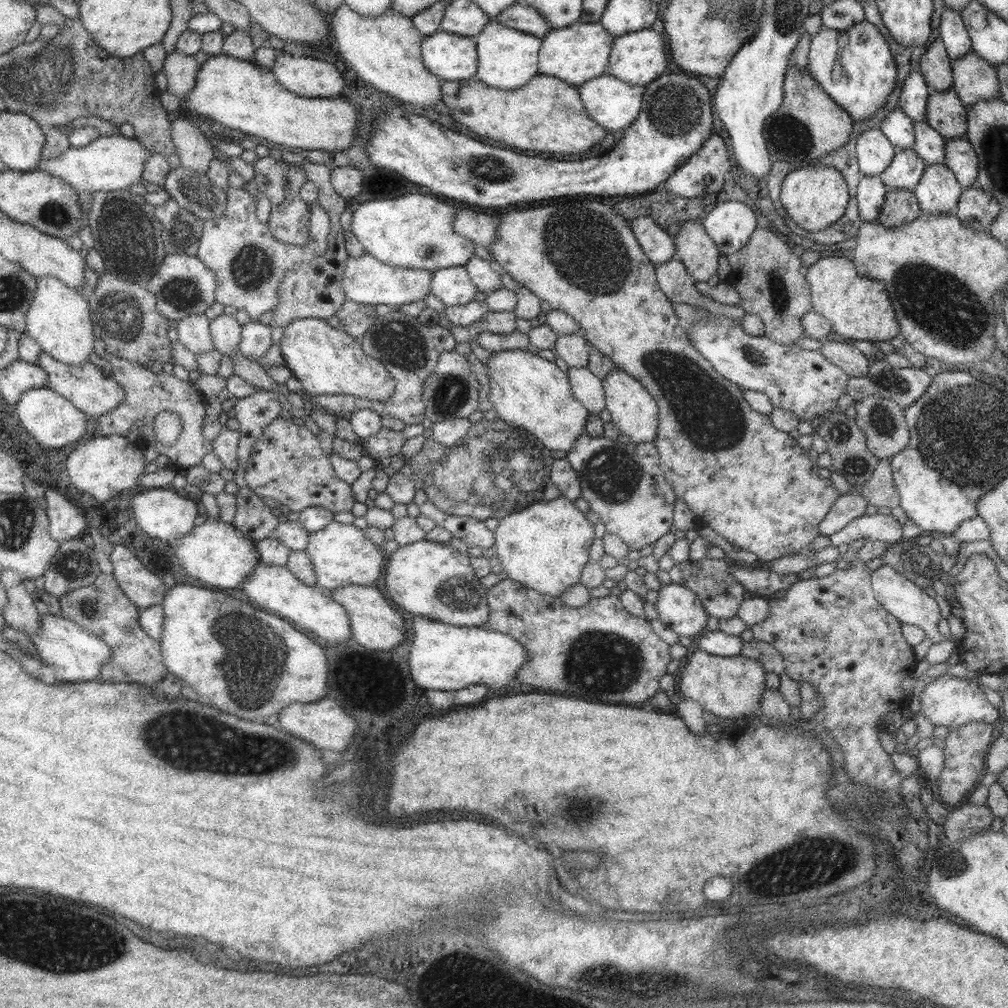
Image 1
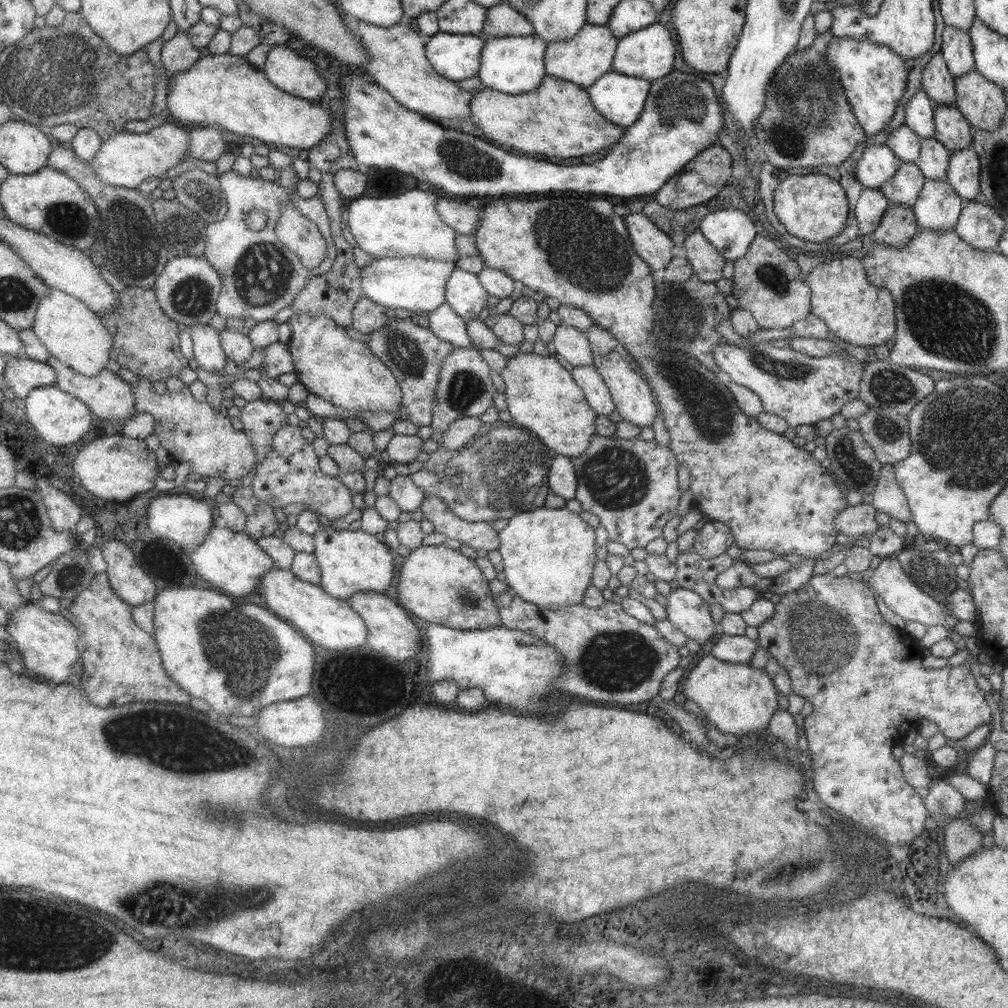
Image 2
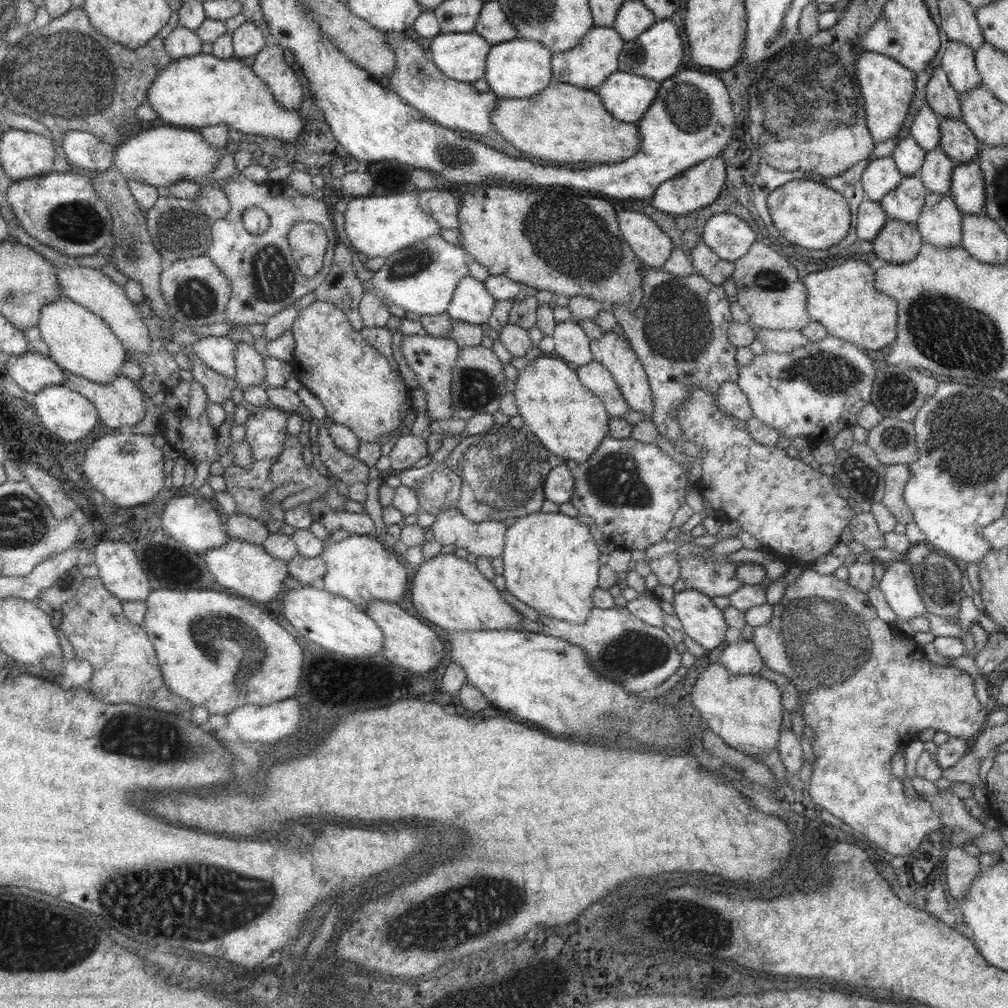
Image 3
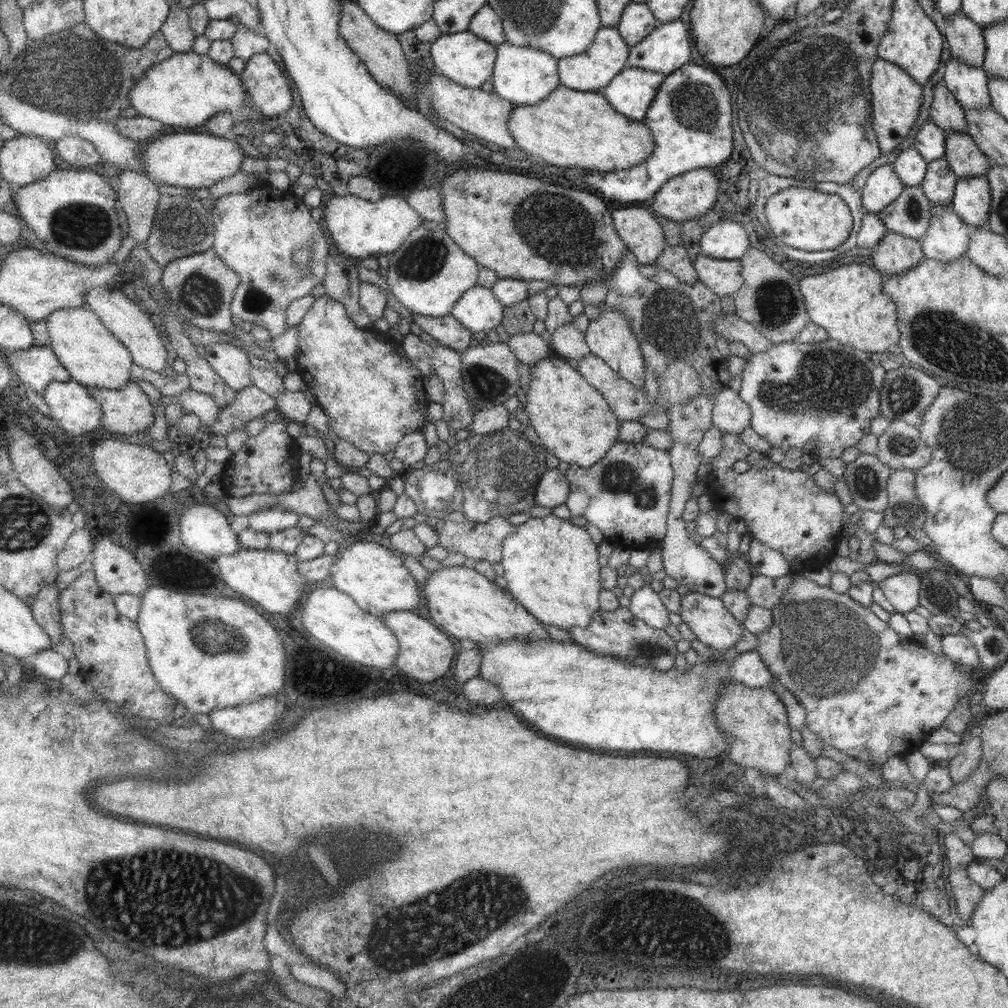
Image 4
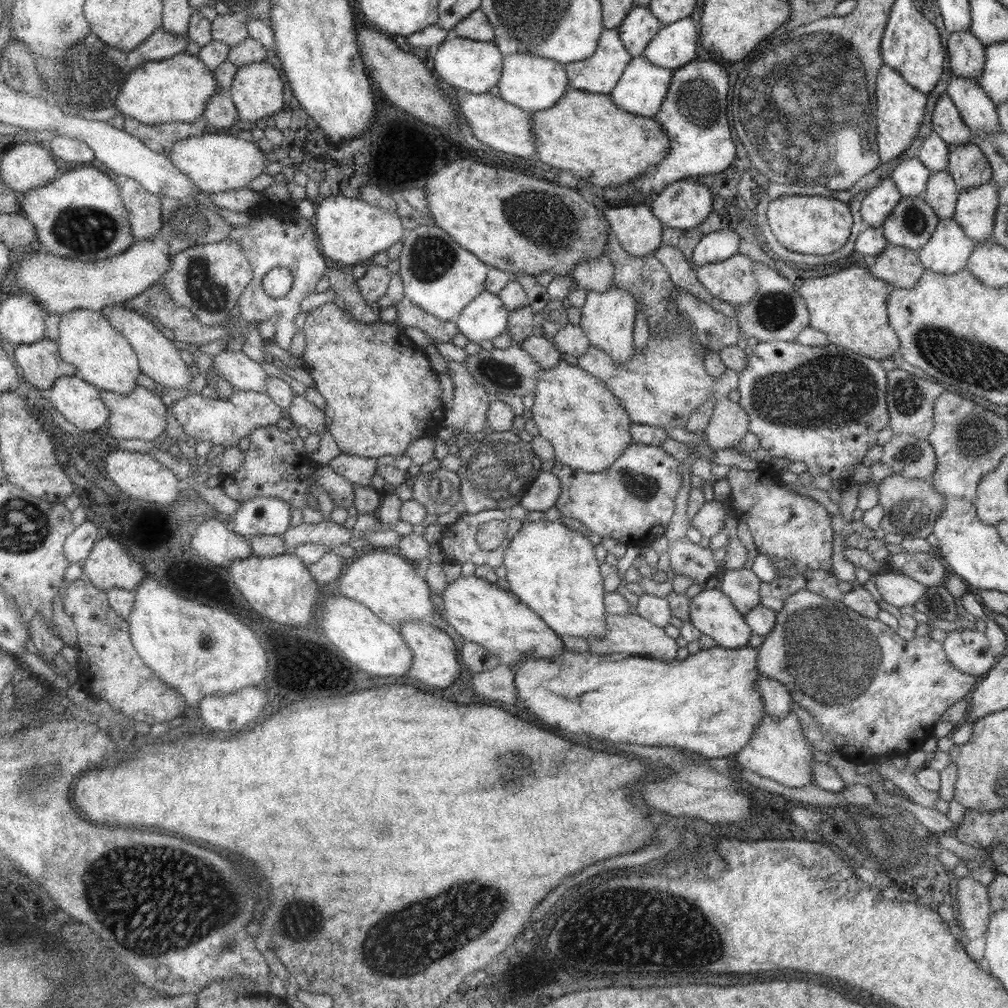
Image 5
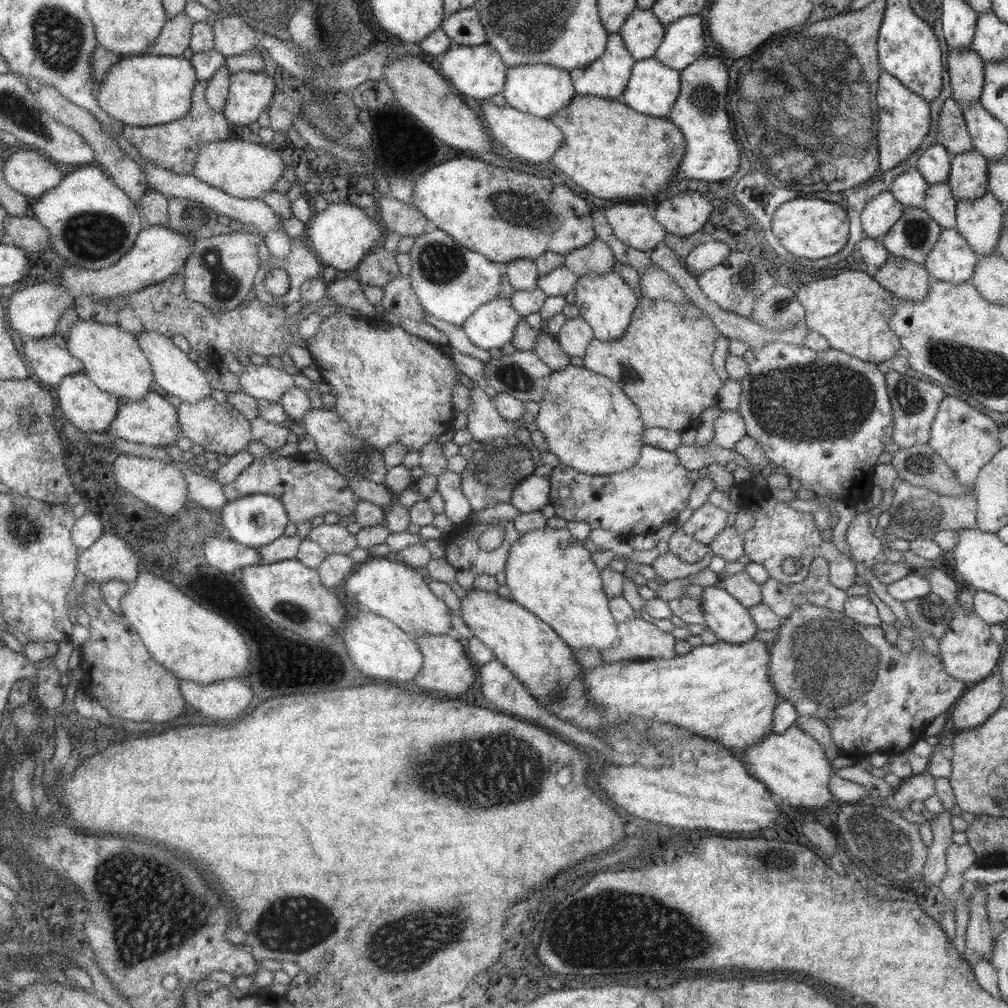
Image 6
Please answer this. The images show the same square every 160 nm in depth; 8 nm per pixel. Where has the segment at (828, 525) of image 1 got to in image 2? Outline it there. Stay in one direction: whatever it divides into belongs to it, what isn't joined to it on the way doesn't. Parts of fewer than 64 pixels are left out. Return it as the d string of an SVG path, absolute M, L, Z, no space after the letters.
M863 502L856 506L847 506L836 516L835 528L841 536L850 536L858 541L861 534L873 534L879 527L875 521L875 508Z

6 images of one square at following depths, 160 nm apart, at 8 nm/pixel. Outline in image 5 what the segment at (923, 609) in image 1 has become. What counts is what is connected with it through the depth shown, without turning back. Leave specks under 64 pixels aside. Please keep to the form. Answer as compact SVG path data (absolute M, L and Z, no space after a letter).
M895 570L874 576L874 584L881 598L897 608L914 605L926 591L926 586Z

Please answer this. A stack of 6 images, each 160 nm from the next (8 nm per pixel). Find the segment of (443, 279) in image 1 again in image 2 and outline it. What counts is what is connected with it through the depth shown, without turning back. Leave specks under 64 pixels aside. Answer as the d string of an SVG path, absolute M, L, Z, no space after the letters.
M455 267L451 275L449 275L449 279L447 279L447 283L445 283L444 296L445 303L447 303L451 307L451 310L465 322L477 318L479 310L486 306L485 300L487 300L488 297L487 292L481 287L477 276L471 274L471 272L465 272L465 270L459 269L459 267Z

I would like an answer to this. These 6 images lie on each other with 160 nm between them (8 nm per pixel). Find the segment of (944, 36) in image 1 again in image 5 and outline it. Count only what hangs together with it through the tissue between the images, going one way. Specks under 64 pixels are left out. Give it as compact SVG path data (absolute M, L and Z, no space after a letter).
M950 76L945 92L961 115L965 126L973 133L1000 130L996 105L985 96L978 81L969 78Z

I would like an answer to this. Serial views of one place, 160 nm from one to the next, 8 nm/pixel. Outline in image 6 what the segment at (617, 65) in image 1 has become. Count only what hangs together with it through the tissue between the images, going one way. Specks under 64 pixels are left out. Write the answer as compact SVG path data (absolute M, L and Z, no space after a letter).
M687 15L665 26L663 38L652 57L681 72L703 54L703 46L703 18L699 15Z

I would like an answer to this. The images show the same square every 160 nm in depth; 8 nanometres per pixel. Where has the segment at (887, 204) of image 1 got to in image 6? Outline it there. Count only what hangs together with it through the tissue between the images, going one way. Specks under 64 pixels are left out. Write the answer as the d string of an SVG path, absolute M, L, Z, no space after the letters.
M887 256L872 278L896 300L913 302L925 299L931 280L923 265L895 256Z

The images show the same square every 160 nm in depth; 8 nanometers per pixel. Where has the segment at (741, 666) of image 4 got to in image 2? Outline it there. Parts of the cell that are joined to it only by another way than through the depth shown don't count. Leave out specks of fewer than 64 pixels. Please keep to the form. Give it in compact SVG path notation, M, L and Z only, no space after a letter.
M725 633L711 647L710 655L721 662L749 664L758 644L746 635L729 636Z

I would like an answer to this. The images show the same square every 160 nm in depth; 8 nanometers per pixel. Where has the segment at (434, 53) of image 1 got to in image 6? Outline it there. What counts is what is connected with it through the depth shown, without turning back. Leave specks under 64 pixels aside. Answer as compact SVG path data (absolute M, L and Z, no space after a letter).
M489 44L477 46L450 46L440 60L439 73L460 96L485 101L497 92L503 92L506 70L500 54Z

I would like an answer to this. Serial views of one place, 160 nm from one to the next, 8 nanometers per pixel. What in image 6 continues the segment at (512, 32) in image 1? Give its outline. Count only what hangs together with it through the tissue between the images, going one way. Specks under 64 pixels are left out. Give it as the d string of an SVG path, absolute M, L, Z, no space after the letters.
M521 64L506 70L503 89L505 104L539 118L549 119L559 109L567 106L576 95L569 72L546 64Z

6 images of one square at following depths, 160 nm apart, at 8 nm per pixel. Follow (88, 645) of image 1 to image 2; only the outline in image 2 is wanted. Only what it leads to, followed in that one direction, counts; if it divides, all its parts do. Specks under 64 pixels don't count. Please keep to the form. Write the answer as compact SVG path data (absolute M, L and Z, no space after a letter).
M27 602L27 604L18 606L11 614L7 615L4 627L10 636L7 646L9 646L8 644L15 644L18 653L22 656L24 668L41 674L54 685L63 683L67 677L79 680L79 672L82 670L76 649L79 633L59 613L45 612L39 605Z

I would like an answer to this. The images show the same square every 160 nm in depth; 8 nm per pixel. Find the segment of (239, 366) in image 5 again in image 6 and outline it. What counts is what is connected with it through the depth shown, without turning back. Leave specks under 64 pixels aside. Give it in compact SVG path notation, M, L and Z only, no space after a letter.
M249 363L243 367L238 376L242 391L256 400L277 403L278 400L293 386L291 371Z

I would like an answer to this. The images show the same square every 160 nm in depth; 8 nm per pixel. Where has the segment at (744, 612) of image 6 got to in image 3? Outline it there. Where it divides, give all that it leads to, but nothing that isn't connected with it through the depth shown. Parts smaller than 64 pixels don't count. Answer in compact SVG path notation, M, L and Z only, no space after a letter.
M686 588L675 593L672 606L680 620L682 633L704 650L713 650L723 642L728 626L712 597Z

